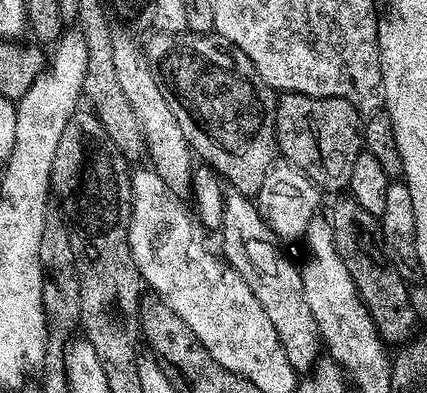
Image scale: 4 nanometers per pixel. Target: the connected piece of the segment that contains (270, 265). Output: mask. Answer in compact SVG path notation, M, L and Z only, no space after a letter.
M225 191L222 226L218 230L218 236L219 251L223 259L242 276L246 286L250 286L254 298L258 298L262 310L266 310L274 330L278 330L286 358L290 358L290 364L294 366L296 373L311 373L316 361L321 359L322 341L318 322L314 322L314 314L310 314L310 305L306 302L306 290L302 286L297 261L292 261L280 249L280 237L274 234L274 230L270 230L255 203L240 192Z

